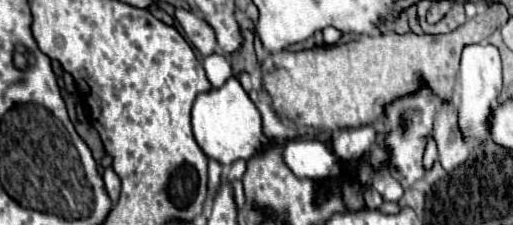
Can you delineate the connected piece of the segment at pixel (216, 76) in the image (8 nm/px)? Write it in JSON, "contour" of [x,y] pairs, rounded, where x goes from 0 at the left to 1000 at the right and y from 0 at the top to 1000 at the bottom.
{"contour":[[[417,236],[417,244],[405,244],[398,262],[398,307],[402,307],[402,342],[405,360],[413,369],[417,396],[433,387],[441,369],[441,351],[452,342],[452,298],[448,298],[448,271],[429,244],[429,236]]]}

